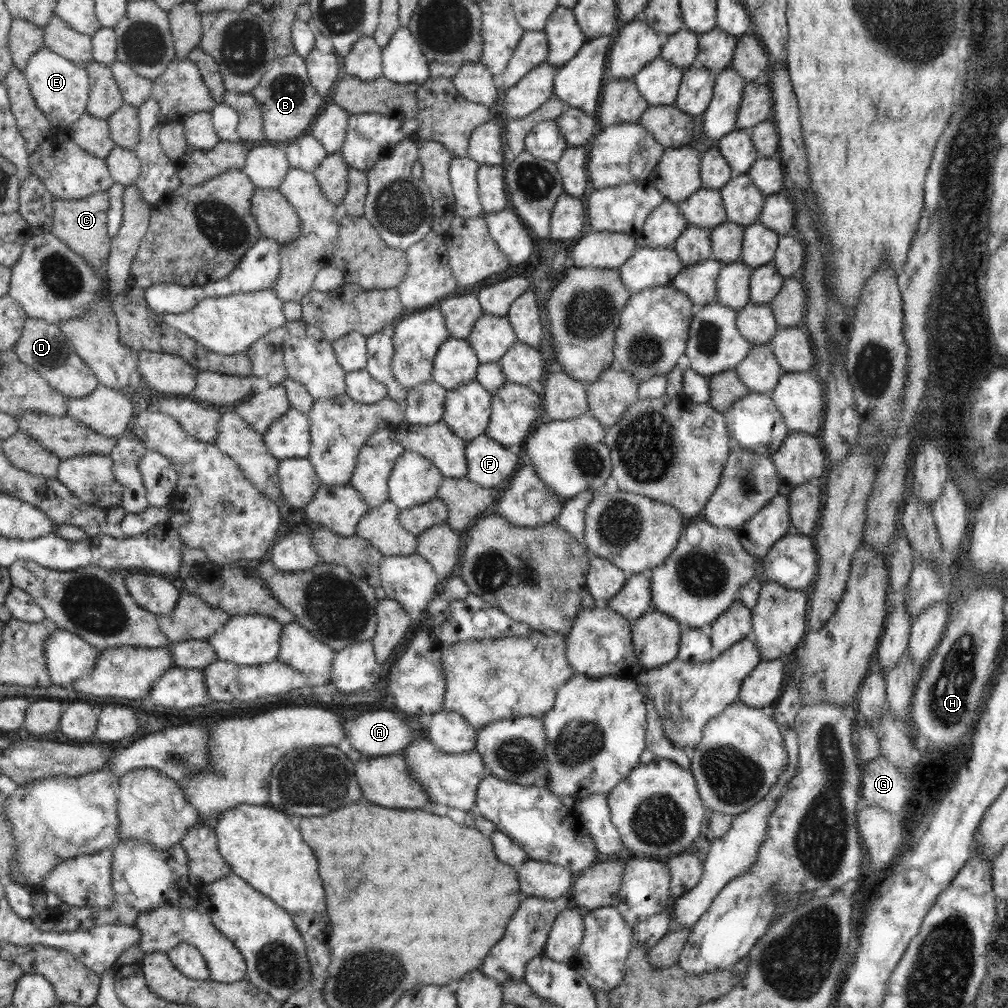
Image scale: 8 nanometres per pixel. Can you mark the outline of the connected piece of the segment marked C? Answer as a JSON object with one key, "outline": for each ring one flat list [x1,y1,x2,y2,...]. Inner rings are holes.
{"outline":[[100,191,83,199,53,200,54,224,52,234,66,243,72,252,86,259,94,269,102,267,102,263,109,257,111,238,107,228,107,212,110,208,107,191]]}

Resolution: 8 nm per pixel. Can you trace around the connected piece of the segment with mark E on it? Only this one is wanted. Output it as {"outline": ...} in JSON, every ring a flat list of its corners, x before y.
{"outline":[[44,45,30,57,23,73,27,78,36,106,50,120,51,126,67,127,87,112,90,84,87,69,84,67,78,67,65,56,50,51,50,48]]}

